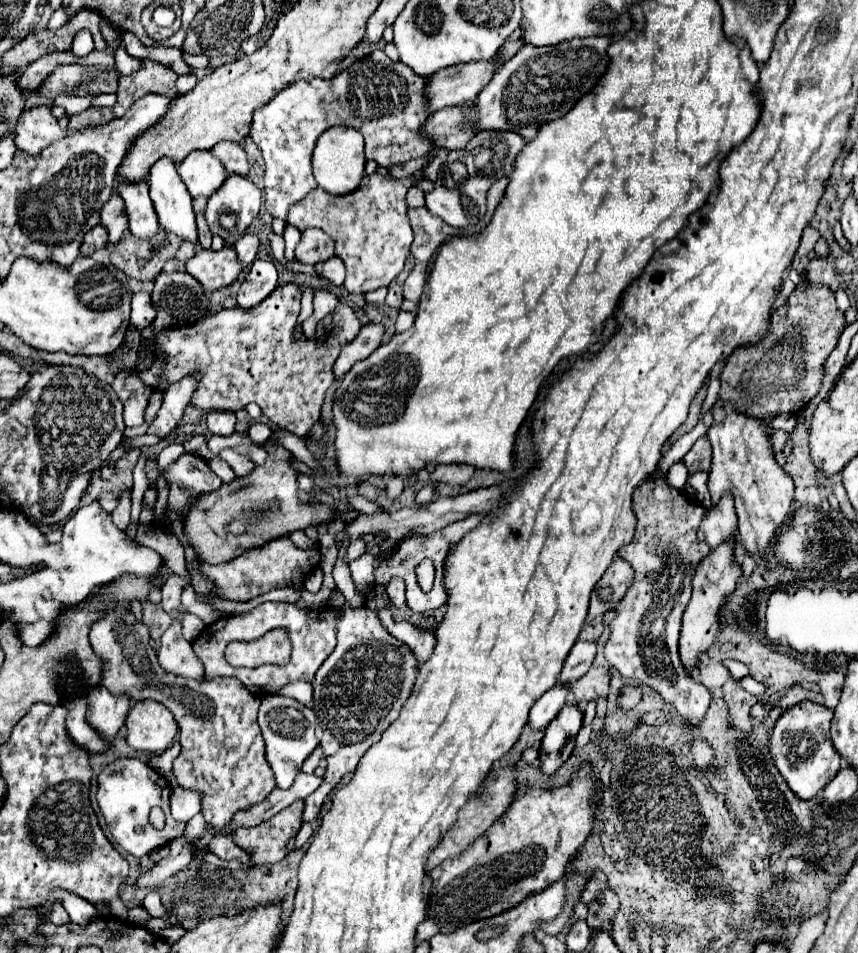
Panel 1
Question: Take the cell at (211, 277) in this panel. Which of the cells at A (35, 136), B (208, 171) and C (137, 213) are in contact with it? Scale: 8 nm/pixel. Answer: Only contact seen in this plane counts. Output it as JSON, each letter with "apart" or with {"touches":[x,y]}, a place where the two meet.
{"A":"apart","B":"apart","C":"apart"}

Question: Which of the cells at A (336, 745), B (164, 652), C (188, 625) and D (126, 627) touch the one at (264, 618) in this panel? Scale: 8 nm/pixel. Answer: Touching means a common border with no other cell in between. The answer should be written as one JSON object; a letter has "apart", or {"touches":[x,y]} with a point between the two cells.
{"A":{"touches":[331,652]},"B":{"touches":[199,660]},"C":{"touches":[199,634]},"D":{"touches":[239,681]}}

